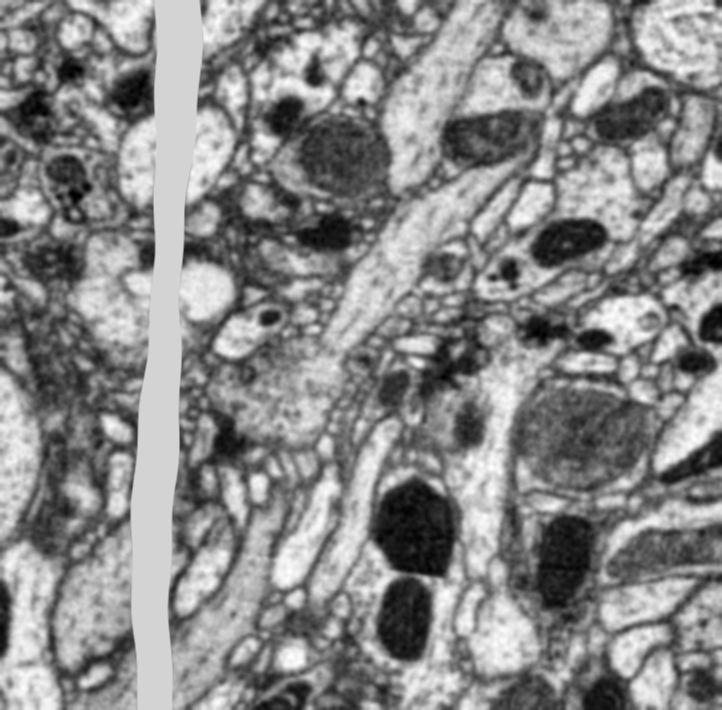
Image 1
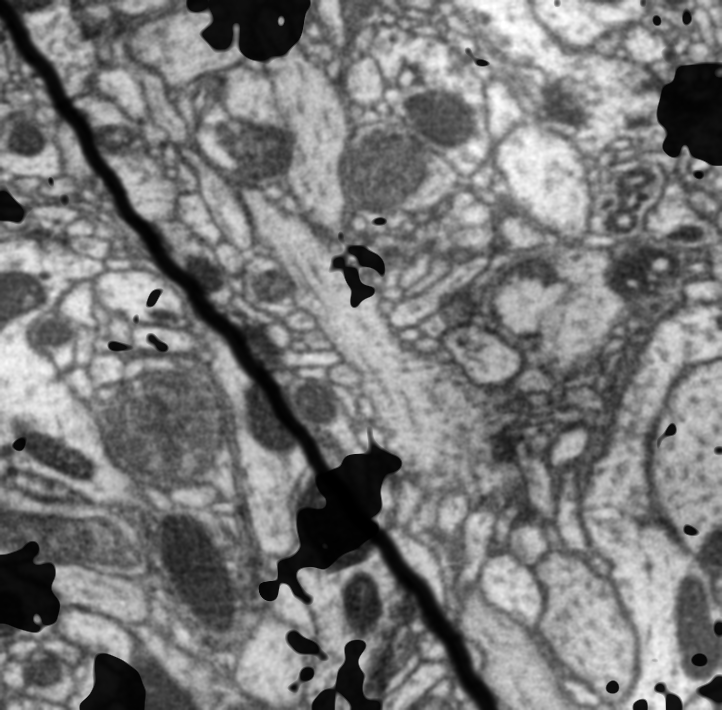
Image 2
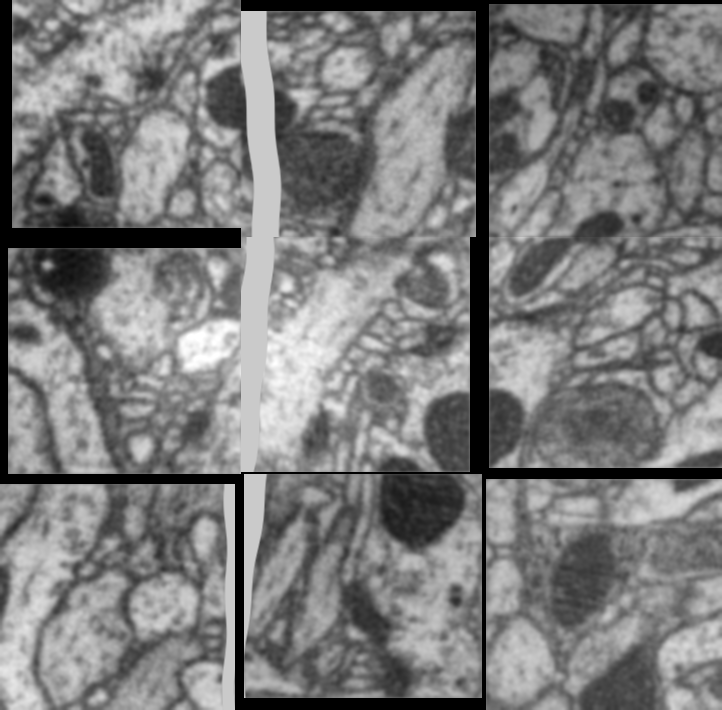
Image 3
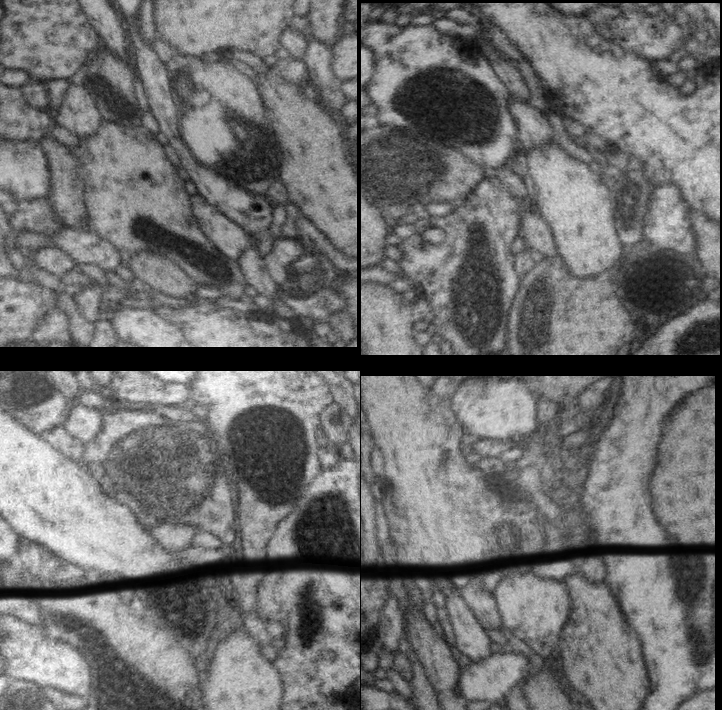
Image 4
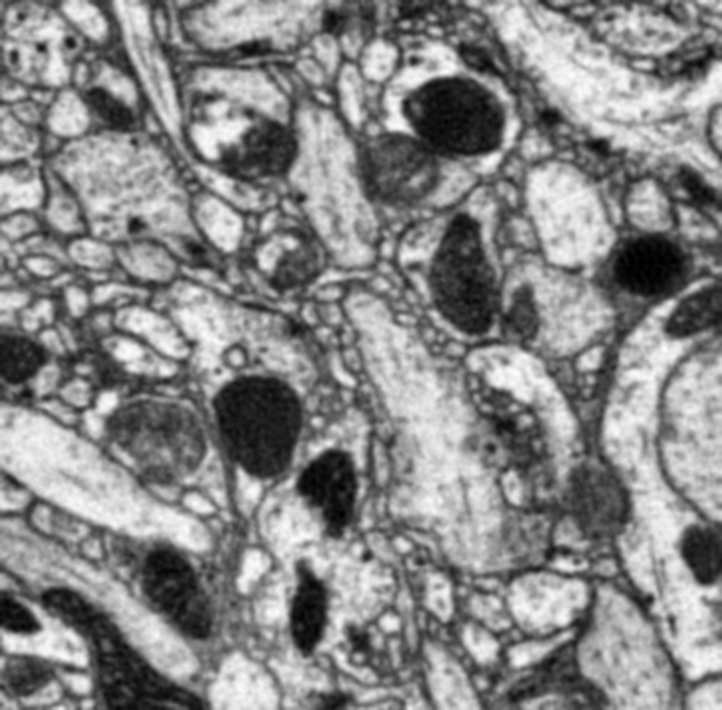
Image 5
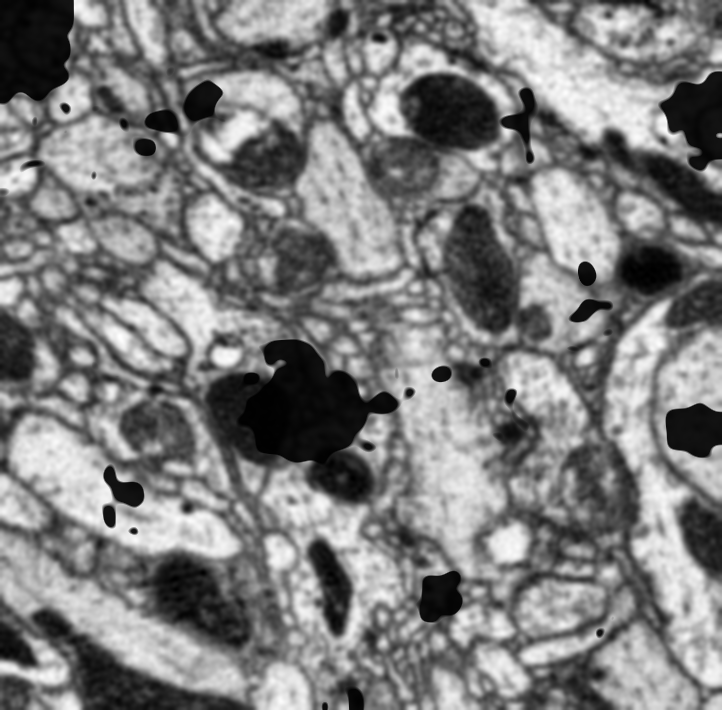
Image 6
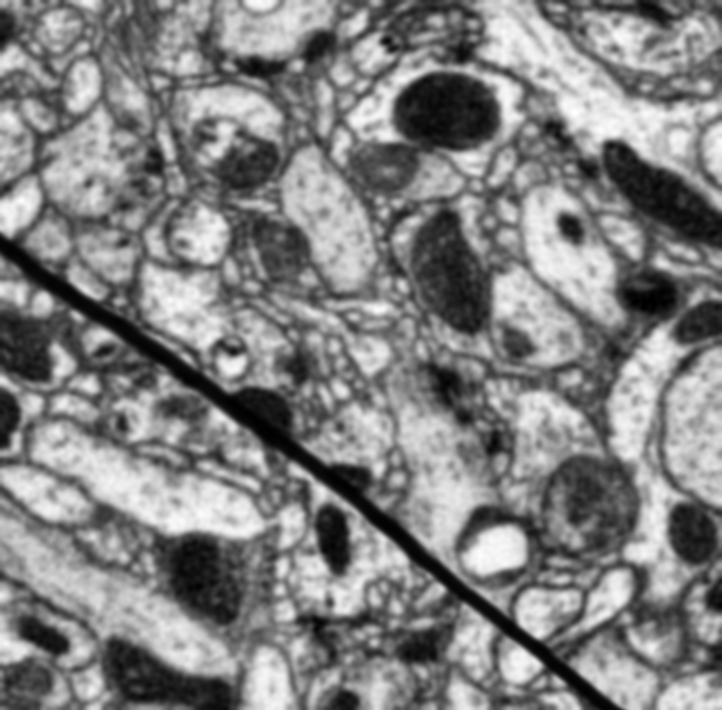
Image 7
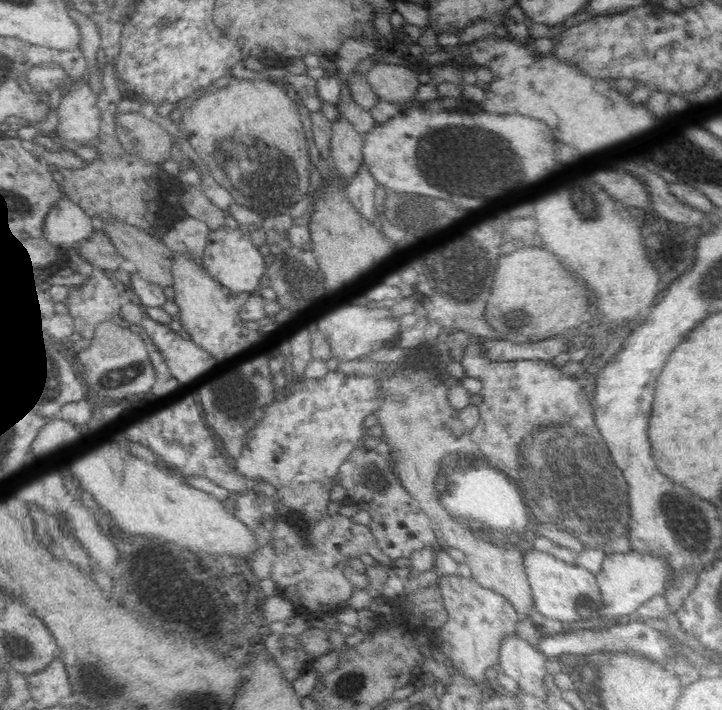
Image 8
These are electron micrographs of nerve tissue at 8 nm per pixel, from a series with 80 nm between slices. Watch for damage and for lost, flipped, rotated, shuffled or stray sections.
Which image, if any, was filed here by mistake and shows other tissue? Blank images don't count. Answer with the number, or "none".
none

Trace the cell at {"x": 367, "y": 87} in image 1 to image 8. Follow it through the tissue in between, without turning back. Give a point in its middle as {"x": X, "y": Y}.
{"x": 395, "y": 83}

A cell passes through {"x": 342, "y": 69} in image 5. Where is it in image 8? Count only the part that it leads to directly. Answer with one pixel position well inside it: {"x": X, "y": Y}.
{"x": 361, "y": 193}

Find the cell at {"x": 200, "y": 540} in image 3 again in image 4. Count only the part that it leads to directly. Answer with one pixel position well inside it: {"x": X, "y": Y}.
{"x": 484, "y": 605}

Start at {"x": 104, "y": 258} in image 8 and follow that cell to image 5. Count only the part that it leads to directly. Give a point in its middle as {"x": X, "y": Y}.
{"x": 64, "y": 217}

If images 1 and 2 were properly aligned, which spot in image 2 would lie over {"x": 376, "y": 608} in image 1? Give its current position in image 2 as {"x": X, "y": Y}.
{"x": 387, "y": 592}

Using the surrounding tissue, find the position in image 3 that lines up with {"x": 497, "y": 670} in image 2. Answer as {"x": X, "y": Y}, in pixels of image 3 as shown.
{"x": 171, "y": 687}

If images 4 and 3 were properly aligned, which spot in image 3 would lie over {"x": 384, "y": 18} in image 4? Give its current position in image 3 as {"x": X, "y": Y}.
{"x": 303, "y": 25}

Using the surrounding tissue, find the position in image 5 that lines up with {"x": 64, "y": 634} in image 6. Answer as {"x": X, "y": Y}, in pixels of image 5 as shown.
{"x": 78, "y": 613}

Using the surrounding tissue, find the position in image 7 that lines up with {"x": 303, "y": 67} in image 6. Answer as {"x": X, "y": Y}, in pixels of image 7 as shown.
{"x": 283, "y": 84}

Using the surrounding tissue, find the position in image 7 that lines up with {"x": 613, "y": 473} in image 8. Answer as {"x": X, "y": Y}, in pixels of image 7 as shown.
{"x": 629, "y": 490}

